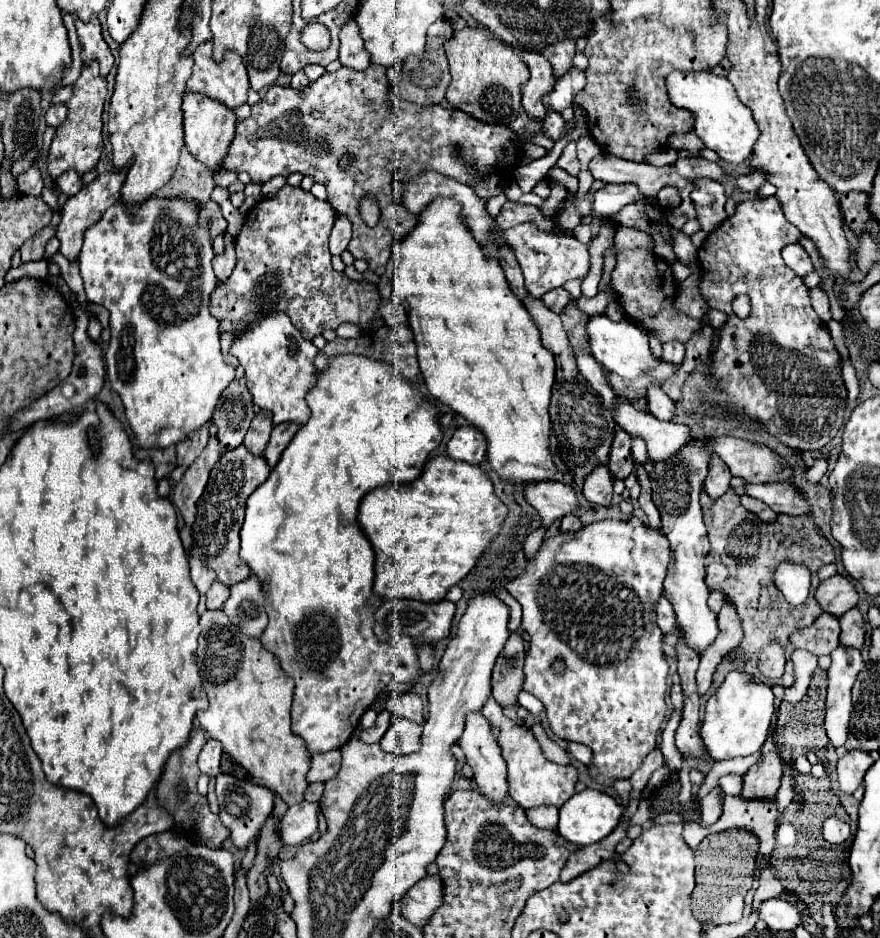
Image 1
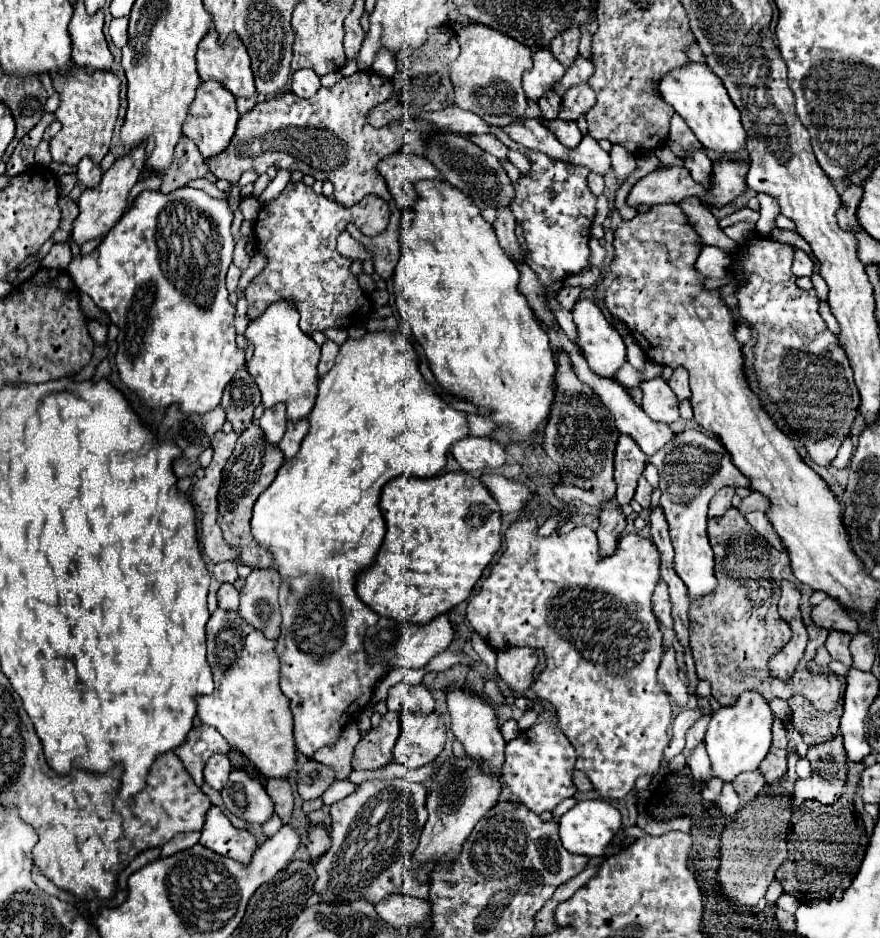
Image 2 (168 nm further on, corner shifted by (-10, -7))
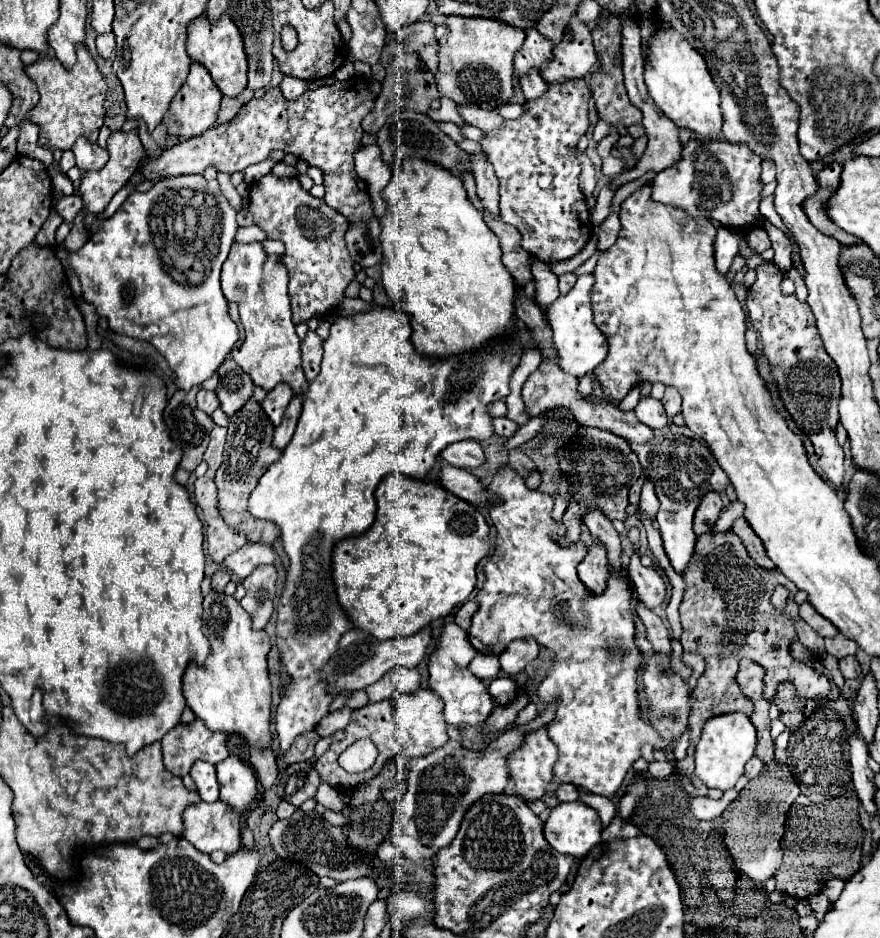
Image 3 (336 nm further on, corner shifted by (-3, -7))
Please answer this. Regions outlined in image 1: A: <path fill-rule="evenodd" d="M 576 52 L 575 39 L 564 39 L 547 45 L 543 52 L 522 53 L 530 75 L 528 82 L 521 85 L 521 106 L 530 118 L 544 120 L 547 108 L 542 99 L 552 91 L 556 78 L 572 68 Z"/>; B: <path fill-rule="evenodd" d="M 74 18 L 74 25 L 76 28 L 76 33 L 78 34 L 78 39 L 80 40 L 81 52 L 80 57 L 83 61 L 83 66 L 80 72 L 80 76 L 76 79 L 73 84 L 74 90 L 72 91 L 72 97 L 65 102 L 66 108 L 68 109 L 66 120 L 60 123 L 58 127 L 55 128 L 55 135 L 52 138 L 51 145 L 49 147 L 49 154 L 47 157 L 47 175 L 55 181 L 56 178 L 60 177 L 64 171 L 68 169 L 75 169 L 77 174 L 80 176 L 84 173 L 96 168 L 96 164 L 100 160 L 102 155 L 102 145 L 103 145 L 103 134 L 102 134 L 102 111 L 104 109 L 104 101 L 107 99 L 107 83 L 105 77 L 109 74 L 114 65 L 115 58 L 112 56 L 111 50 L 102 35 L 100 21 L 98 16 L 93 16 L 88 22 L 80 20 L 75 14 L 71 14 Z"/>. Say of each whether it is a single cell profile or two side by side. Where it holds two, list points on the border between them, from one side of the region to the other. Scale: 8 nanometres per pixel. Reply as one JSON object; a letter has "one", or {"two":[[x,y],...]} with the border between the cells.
{"A":{"two":[[541,52],[551,65],[552,72],[556,77]]},"B":{"two":[[83,63],[93,59],[98,66],[98,71],[104,77]]}}

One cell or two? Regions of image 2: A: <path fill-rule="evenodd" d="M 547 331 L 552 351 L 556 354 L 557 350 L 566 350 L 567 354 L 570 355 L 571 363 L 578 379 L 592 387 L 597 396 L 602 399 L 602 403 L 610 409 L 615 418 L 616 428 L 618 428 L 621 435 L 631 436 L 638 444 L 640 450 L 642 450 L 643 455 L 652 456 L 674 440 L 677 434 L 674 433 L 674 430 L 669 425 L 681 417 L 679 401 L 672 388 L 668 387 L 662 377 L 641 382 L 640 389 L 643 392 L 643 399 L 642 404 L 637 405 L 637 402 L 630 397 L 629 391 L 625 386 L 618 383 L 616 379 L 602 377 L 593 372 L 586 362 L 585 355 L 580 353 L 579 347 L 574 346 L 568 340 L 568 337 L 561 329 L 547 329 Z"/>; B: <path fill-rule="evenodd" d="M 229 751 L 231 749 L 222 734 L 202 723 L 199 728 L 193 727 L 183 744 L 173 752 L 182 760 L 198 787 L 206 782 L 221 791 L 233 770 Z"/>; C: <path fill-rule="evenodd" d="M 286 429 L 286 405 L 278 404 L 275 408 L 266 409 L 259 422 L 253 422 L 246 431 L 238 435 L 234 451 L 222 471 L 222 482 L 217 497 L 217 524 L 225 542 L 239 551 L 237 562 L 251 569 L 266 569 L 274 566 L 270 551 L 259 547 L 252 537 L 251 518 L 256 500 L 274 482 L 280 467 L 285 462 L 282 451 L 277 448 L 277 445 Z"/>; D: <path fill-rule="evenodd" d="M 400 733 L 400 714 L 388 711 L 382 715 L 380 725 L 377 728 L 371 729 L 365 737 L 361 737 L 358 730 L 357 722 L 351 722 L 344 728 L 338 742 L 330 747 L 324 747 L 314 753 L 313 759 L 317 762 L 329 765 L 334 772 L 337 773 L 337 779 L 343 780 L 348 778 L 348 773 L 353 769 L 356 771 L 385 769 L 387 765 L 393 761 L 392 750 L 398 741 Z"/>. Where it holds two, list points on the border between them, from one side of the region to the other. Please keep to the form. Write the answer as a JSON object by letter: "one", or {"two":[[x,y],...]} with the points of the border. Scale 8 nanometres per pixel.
{"A":{"two":[[641,405],[643,411],[651,419],[663,421],[668,425]]},"B":{"two":[[227,754],[222,752],[214,753],[205,762],[202,771],[205,781]]},"C":{"two":[[258,422],[262,437],[267,443],[276,446]]},"D":{"two":[[361,737],[353,749],[352,769]]}}

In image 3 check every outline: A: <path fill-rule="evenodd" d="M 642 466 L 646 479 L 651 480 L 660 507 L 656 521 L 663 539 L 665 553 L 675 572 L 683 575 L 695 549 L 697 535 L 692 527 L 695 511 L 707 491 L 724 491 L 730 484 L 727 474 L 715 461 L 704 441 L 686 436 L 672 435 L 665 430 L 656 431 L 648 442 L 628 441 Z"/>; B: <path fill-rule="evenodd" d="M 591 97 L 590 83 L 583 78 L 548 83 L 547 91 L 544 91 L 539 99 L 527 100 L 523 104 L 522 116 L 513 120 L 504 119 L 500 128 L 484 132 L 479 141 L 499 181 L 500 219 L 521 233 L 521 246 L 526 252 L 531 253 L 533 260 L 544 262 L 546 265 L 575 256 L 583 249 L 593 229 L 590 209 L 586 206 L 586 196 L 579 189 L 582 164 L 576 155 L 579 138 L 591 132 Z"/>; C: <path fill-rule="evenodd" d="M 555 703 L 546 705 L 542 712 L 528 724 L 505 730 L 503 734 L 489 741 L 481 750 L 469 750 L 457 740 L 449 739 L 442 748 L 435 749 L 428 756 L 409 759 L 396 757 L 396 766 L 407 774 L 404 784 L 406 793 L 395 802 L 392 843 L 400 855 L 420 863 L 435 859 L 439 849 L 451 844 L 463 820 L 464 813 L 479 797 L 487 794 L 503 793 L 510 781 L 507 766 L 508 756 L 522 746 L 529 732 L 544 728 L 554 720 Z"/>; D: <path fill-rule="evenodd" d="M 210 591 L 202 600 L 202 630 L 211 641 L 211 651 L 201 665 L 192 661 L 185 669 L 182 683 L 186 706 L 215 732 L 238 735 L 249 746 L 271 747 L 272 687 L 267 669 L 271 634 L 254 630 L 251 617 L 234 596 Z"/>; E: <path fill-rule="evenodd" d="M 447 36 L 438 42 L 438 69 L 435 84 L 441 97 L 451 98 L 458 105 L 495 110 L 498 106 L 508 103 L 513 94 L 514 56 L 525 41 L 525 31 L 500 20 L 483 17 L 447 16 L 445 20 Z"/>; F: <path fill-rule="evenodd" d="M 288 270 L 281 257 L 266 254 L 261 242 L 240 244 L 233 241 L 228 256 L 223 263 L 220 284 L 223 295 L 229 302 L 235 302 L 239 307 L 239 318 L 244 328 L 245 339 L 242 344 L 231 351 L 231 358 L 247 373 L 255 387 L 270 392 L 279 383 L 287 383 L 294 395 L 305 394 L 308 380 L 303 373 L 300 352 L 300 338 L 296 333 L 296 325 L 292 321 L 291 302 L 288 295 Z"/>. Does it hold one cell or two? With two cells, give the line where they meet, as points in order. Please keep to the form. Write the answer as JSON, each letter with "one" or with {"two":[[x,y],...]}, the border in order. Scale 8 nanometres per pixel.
{"A":"one","B":"one","C":"one","D":"one","E":"one","F":"one"}

